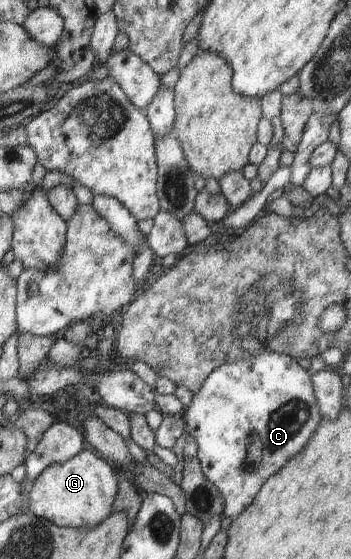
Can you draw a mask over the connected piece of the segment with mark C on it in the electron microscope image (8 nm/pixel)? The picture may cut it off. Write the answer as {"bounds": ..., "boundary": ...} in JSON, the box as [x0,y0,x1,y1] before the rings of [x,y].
{"bounds":[183,351,322,521],"boundary":[[[264,351],[259,355],[248,356],[245,359],[237,360],[236,362],[221,364],[215,368],[201,386],[197,393],[193,394],[191,403],[185,407],[183,417],[186,425],[185,431],[193,437],[197,442],[197,456],[200,468],[203,475],[219,490],[223,498],[222,517],[229,518],[231,521],[237,519],[238,515],[250,503],[253,503],[257,492],[261,486],[271,477],[276,474],[288,461],[291,459],[312,437],[316,430],[317,424],[320,422],[322,415],[318,408],[318,403],[314,394],[314,387],[311,375],[303,367],[299,366],[297,360],[294,360],[290,355],[285,355],[282,352]]]}

